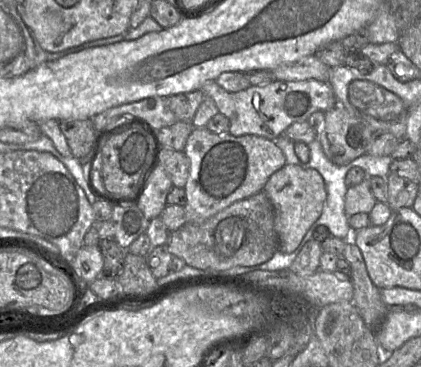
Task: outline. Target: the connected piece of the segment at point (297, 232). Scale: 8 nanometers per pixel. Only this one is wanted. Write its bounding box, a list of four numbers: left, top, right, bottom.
[262,164,327,253]

